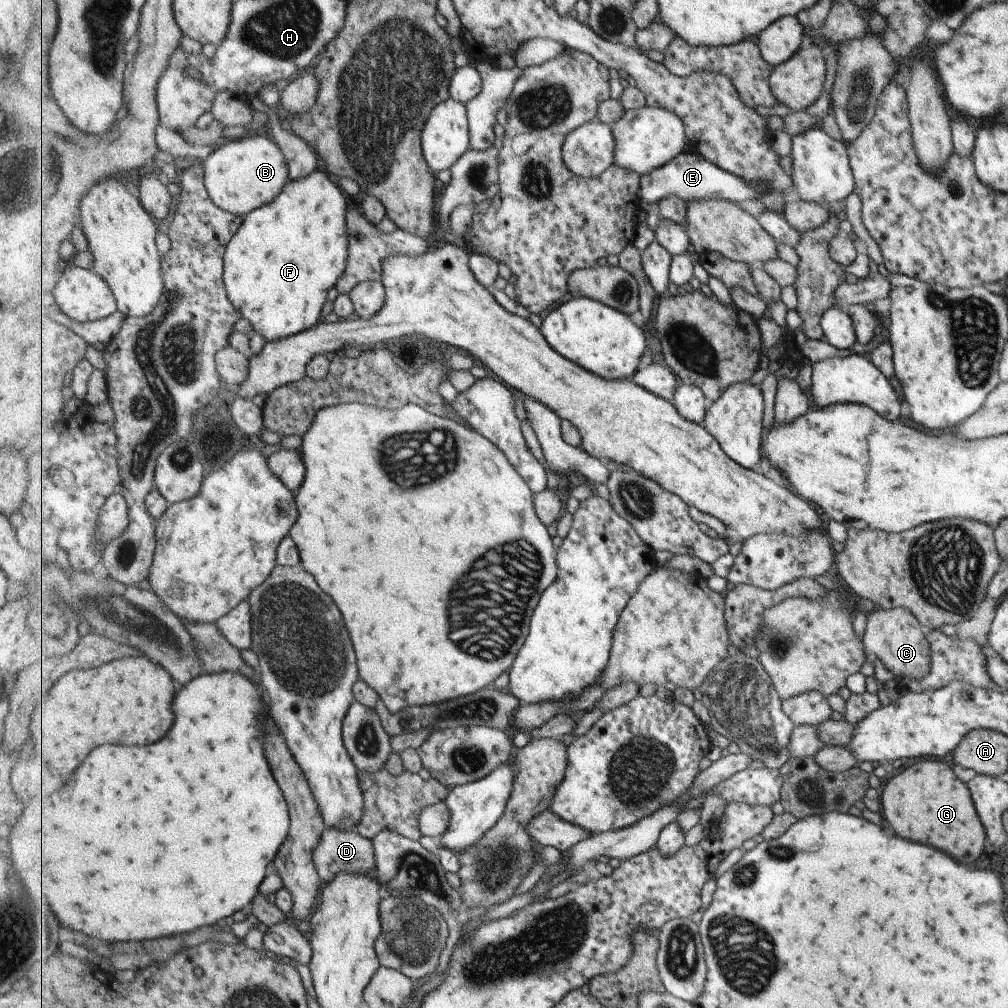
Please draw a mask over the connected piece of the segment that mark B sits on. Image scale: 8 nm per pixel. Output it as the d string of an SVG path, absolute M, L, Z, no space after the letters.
M252 133L217 148L203 164L207 190L215 204L240 217L273 202L290 180L290 164L275 140Z

